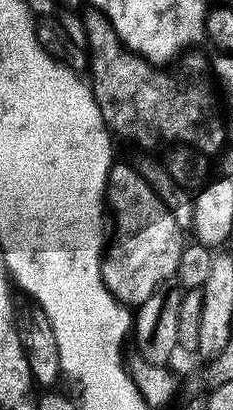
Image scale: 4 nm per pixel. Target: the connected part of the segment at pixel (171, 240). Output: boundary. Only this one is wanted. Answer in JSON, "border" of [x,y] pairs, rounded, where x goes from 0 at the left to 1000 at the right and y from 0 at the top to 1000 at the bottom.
{"border":[[[485,395],[464,415],[455,505],[472,517],[472,580],[425,661],[446,702],[536,749],[579,754],[751,673],[798,573],[562,395]]]}

